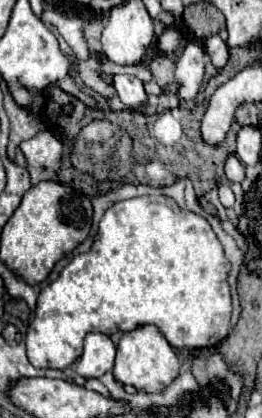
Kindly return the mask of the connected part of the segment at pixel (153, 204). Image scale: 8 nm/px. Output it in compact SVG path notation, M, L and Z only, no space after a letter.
M162 194L116 202L116 206L108 208L102 216L98 238L94 238L90 252L76 256L60 276L38 294L34 318L28 330L28 358L36 368L64 370L80 356L88 332L112 336L146 324L154 324L172 348L216 346L230 332L232 300L226 280L228 270L230 262L206 218L180 208L172 198Z

